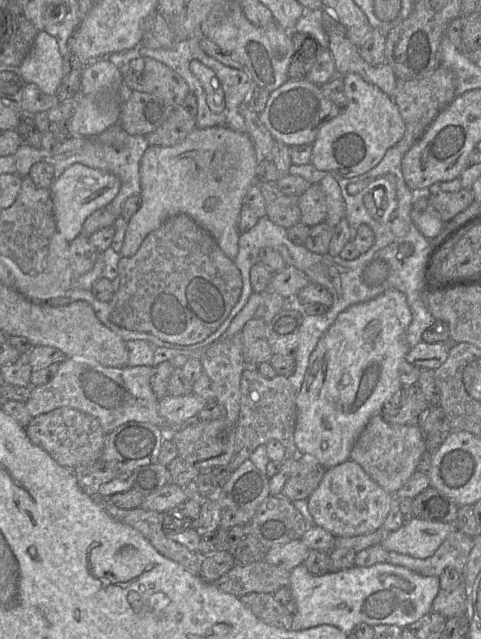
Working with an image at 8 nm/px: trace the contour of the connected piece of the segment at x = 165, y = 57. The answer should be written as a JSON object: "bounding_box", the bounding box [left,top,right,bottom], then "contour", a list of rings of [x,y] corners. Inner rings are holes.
{"bounding_box":[99,34,254,128],"contour":[[[203,34],[190,36],[188,39],[176,41],[169,49],[152,49],[139,45],[135,48],[115,52],[99,59],[107,59],[117,67],[131,59],[141,56],[155,59],[180,75],[187,83],[189,90],[197,99],[196,128],[224,126],[230,112],[238,112],[246,104],[250,93],[254,88],[254,82],[250,74],[245,70],[238,70],[223,65],[216,59],[208,56],[200,47],[200,40]]]}

